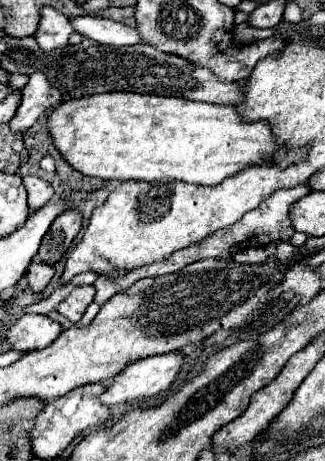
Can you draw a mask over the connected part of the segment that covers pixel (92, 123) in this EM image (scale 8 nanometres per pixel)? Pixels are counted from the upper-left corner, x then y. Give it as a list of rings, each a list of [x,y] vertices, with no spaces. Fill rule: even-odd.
[[[123,91],[59,103],[47,115],[47,131],[75,171],[107,181],[177,179],[217,185],[245,165],[267,163],[275,147],[269,123],[243,123],[231,105]]]

